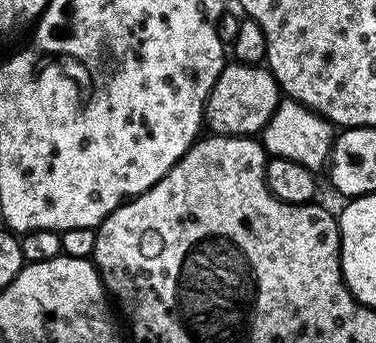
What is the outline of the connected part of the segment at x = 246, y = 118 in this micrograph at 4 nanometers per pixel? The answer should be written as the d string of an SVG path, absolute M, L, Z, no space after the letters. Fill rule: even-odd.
M229 61L218 80L211 83L204 99L204 122L213 135L226 134L234 138L259 135L270 116L280 107L282 91L267 65L254 62Z

